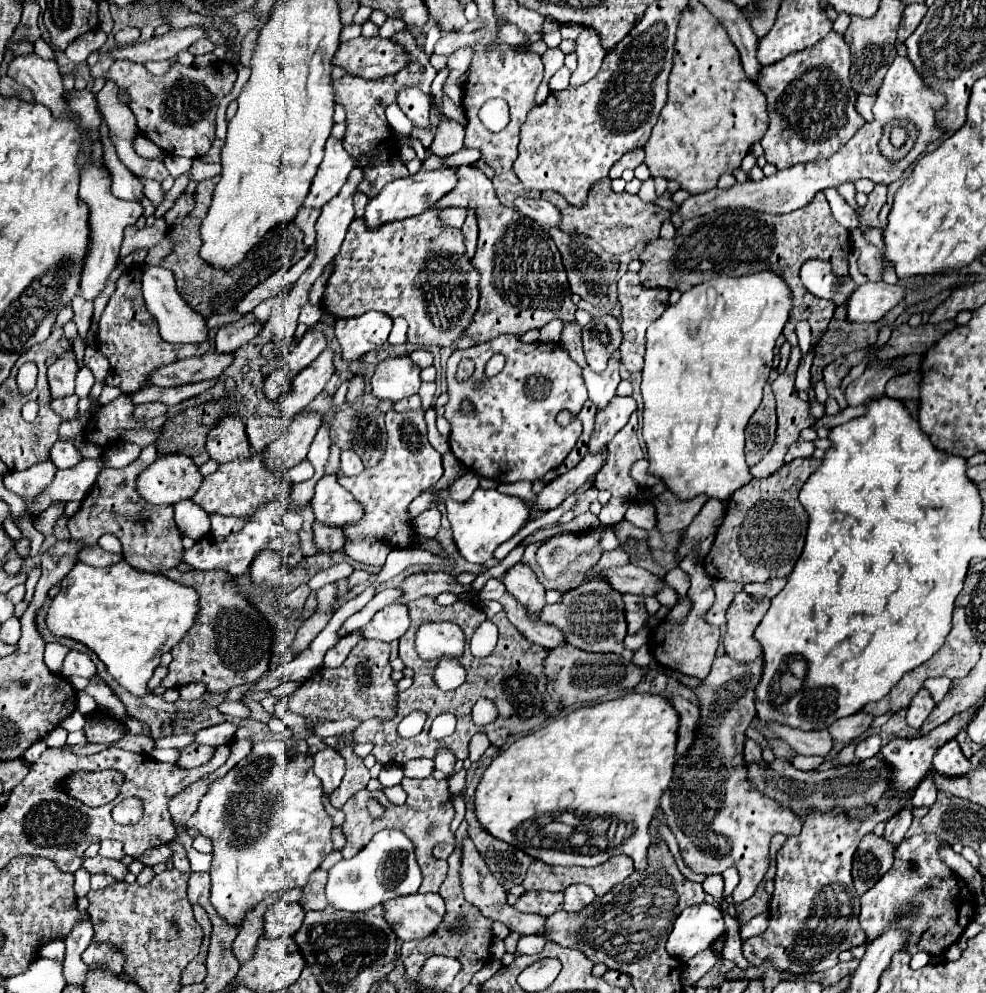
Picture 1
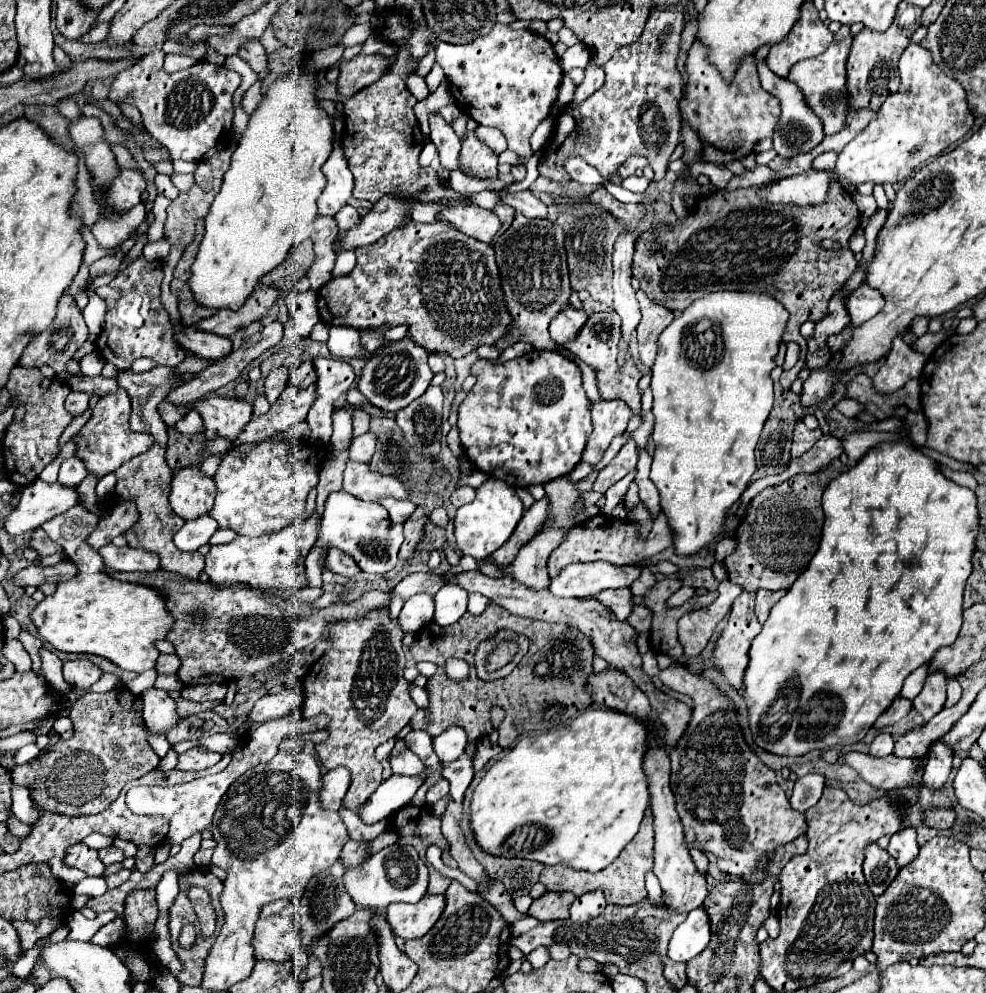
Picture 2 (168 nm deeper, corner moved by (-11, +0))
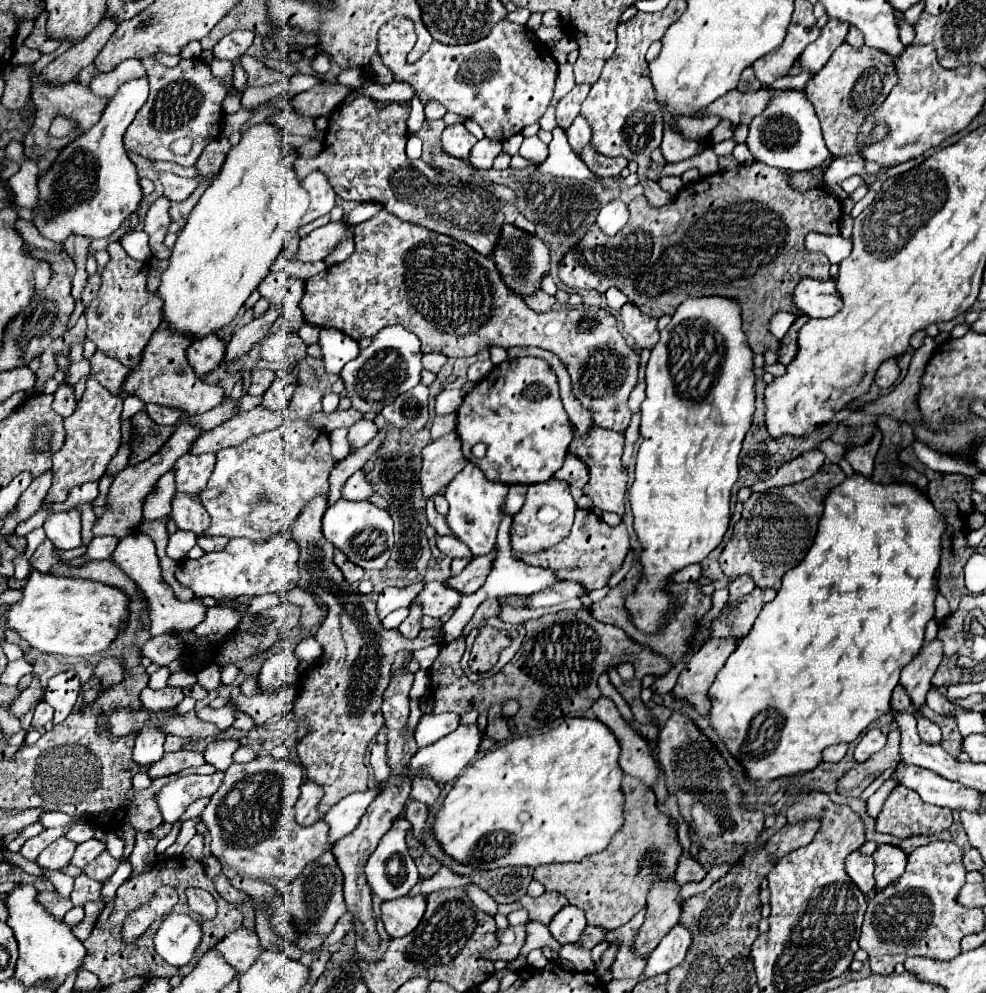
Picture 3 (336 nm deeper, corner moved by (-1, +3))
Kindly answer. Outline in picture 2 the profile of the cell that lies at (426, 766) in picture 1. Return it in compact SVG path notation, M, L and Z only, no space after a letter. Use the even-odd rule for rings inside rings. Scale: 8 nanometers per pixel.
M407 750L407 752L403 752L403 754L395 756L395 758L391 758L389 762L391 762L391 770L393 770L393 774L417 776L417 774L421 774L421 772L425 770L423 760L421 760L417 754L413 754L411 750Z

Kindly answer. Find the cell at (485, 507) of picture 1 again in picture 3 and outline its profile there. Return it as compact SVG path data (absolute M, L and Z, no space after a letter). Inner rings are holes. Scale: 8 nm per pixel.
M467 463L457 475L455 479L447 485L445 489L445 499L449 503L449 513L447 513L447 523L449 529L457 535L457 539L461 539L471 553L477 555L487 555L495 549L495 537L497 537L497 527L503 519L501 515L501 503L507 495L509 487L507 485L499 485L493 481L487 481L487 477L481 473L481 469L477 465Z

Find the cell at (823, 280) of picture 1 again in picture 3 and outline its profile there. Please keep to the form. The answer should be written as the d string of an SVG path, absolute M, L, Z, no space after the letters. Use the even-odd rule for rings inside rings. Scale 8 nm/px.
M797 317L795 323L791 325L787 334L780 341L782 347L779 349L779 353L777 353L777 361L779 361L781 365L787 366L793 361L793 357L795 357L795 353L797 353L798 333L805 323L807 323L807 317Z

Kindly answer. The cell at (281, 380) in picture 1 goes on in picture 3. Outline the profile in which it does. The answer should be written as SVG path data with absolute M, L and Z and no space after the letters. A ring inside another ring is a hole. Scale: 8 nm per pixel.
M255 369L251 371L251 385L247 389L249 395L263 395L267 391L267 387L271 385L271 381L275 381L275 373L269 369Z

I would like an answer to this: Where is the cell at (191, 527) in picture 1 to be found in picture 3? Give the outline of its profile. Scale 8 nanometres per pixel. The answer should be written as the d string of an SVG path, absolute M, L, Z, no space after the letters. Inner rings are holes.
M177 531L169 537L169 545L167 545L167 555L175 561L183 561L189 553L189 549L197 543L195 533L187 533L187 531Z

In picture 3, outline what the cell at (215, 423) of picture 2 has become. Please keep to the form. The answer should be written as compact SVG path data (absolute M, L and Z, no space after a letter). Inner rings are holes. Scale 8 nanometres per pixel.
M159 329L153 333L151 341L143 349L139 367L131 369L127 381L123 381L123 395L137 395L143 403L157 403L165 407L175 407L191 415L201 415L223 401L223 389L219 385L209 385L201 381L189 367L185 359L185 349L193 341L185 335L171 333L167 329Z

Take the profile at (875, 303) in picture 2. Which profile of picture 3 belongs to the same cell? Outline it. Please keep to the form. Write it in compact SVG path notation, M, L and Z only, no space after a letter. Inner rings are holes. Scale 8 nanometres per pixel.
M805 277L795 287L793 305L797 305L797 311L809 319L825 319L835 315L843 303L833 281L817 281Z

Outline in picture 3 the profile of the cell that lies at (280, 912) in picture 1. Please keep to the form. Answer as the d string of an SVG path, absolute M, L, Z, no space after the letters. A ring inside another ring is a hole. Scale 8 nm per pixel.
M237 929L233 933L229 933L223 941L219 941L215 945L215 949L221 953L221 957L237 971L243 973L249 969L249 965L253 965L253 961L257 961L257 957L261 955L261 945L259 945L259 937L257 933L251 933L247 929Z

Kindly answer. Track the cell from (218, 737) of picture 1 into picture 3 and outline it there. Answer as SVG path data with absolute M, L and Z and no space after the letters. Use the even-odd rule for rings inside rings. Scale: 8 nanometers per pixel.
M293 647L281 649L279 653L271 655L259 673L259 683L261 683L261 691L265 693L275 693L277 689L281 689L285 683L296 681L298 678L297 667L299 659L293 651Z

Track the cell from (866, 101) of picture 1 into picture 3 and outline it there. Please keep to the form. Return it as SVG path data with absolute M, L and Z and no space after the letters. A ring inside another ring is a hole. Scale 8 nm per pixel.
M759 161L751 165L739 165L733 171L719 171L713 177L705 177L685 185L673 203L653 209L645 197L635 197L629 203L629 221L613 237L605 235L597 225L587 229L585 237L569 249L559 261L559 279L571 289L595 289L605 293L609 287L621 289L633 305L637 305L649 317L673 315L675 309L689 297L729 297L739 301L743 331L753 351L765 351L767 347L779 351L779 341L769 333L769 319L777 311L789 311L799 315L793 305L793 289L803 277L815 277L827 281L829 259L819 253L811 255L805 249L807 233L839 235L841 201L827 189L815 187L807 193L799 193L789 187L785 171L763 165Z

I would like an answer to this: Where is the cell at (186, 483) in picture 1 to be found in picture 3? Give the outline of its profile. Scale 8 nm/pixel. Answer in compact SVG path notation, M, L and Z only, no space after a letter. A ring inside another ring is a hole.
M175 495L173 497L173 511L171 511L171 519L177 523L177 527L181 531L191 531L197 537L205 535L207 525L209 525L209 515L203 509L201 501L197 497L191 495Z

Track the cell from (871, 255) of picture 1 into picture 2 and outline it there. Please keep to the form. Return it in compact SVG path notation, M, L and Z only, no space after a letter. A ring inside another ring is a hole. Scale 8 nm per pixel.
M897 336L893 340L891 352L885 358L885 364L873 376L873 388L881 394L891 394L901 386L905 386L905 382L919 378L925 364L927 356L911 350L903 342L903 336Z

